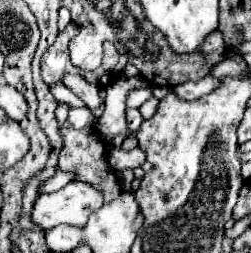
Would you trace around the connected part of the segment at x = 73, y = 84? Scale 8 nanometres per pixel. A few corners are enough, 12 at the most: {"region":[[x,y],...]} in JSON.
{"region":[[68,74],[64,84],[90,110],[102,106],[100,90],[82,76]]}

